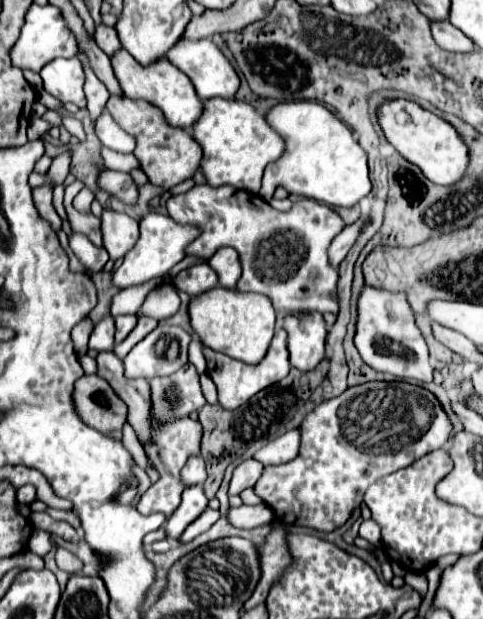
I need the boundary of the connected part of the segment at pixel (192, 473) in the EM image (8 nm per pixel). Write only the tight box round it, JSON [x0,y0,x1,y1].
[181,456,207,486]

